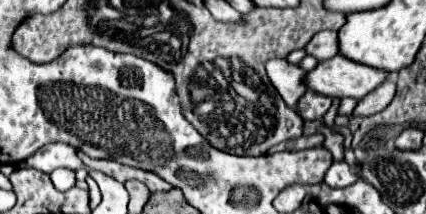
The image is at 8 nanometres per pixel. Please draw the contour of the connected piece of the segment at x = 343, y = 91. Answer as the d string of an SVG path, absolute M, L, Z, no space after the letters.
M335 55L317 63L317 67L305 75L303 83L307 89L331 99L361 99L385 79L387 73L379 73L379 69L365 69L365 65L353 65L353 61Z

